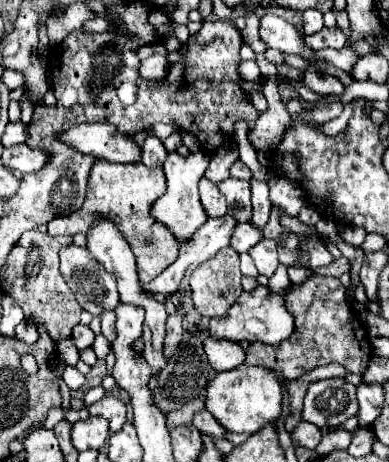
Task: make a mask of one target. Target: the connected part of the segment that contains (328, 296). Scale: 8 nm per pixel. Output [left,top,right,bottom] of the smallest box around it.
[245,276,371,380]

